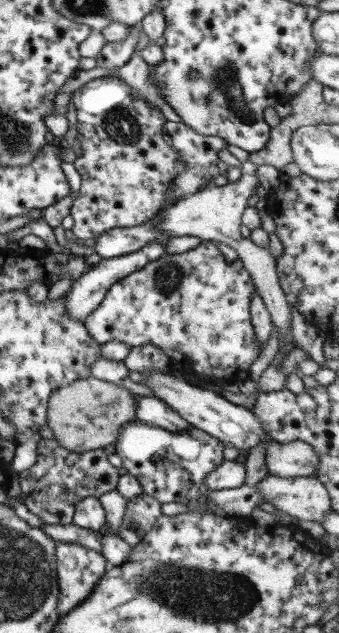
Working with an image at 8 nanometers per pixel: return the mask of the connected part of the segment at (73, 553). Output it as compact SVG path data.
M62 541L57 542L55 554L60 589L57 609L67 614L94 594L99 578L108 570L107 559L91 548Z

